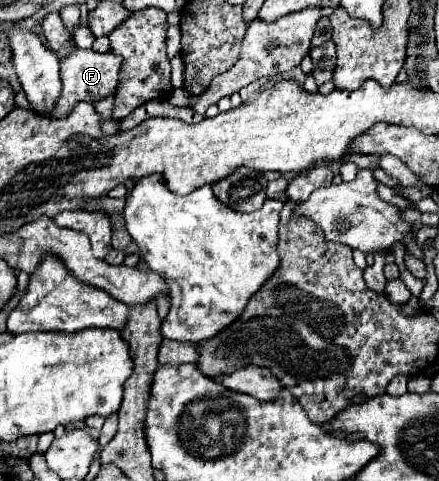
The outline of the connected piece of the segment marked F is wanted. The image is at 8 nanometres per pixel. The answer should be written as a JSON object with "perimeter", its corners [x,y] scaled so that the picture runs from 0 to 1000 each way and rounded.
{"perimeter":[[[173,102],[155,123],[137,127],[137,156],[141,156],[141,198],[128,214],[128,227],[118,231],[118,243],[155,243],[159,227],[169,227],[173,214],[200,210],[219,214],[228,206],[251,202],[264,193],[273,173],[273,135],[278,119],[260,110],[219,110],[210,102]]]}

